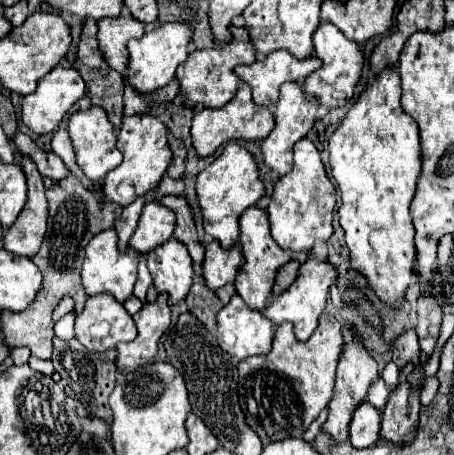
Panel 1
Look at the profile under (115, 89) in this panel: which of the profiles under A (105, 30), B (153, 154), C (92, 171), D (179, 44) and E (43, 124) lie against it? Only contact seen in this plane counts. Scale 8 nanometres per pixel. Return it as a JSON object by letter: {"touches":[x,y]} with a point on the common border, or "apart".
{"A":{"touches":[103,53]},"B":{"touches":[120,124]},"C":{"touches":[107,116]},"D":{"touches":[124,81]},"E":{"touches":[81,78]}}

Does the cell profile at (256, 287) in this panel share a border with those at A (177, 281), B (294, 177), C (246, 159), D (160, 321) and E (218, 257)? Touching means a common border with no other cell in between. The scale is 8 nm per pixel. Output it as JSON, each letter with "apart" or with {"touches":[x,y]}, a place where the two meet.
{"A":"apart","B":{"touches":[277,242]},"C":{"touches":[239,219]},"D":"apart","E":{"touches":[242,261]}}

